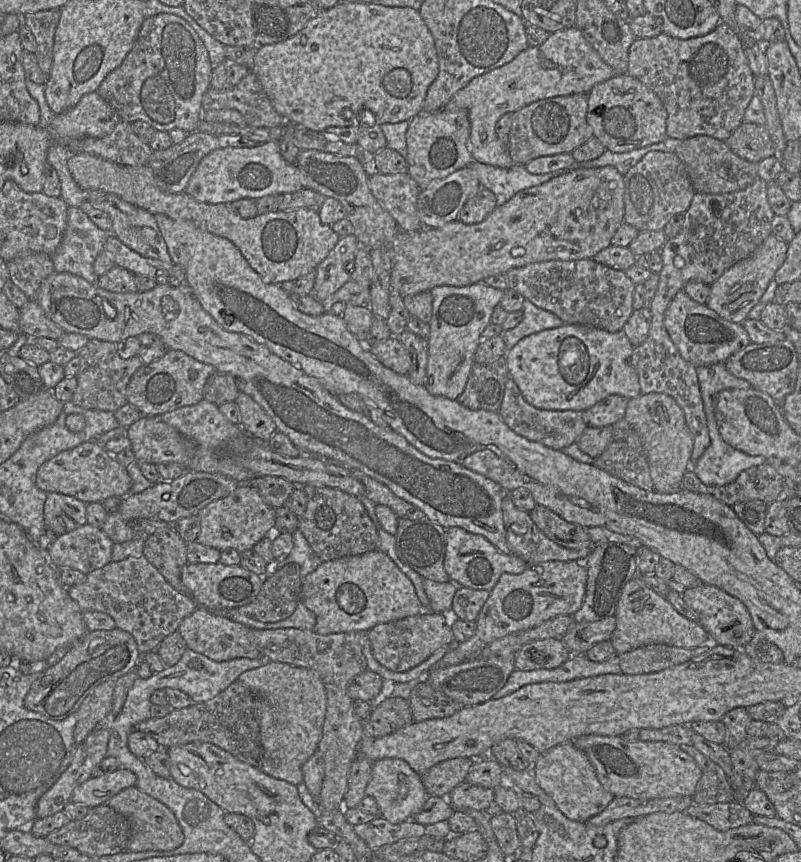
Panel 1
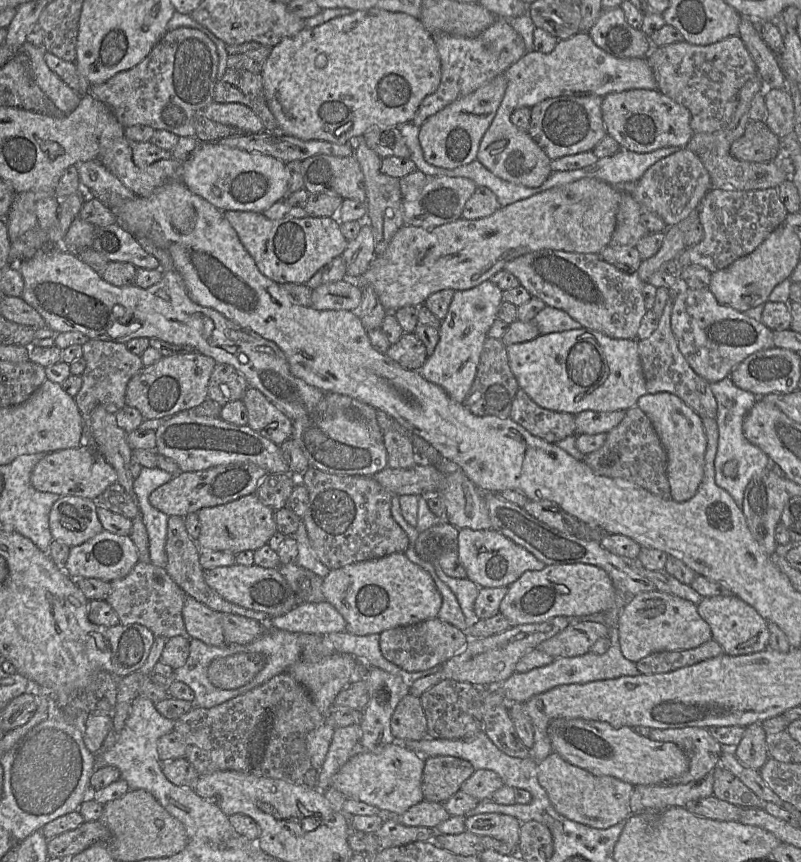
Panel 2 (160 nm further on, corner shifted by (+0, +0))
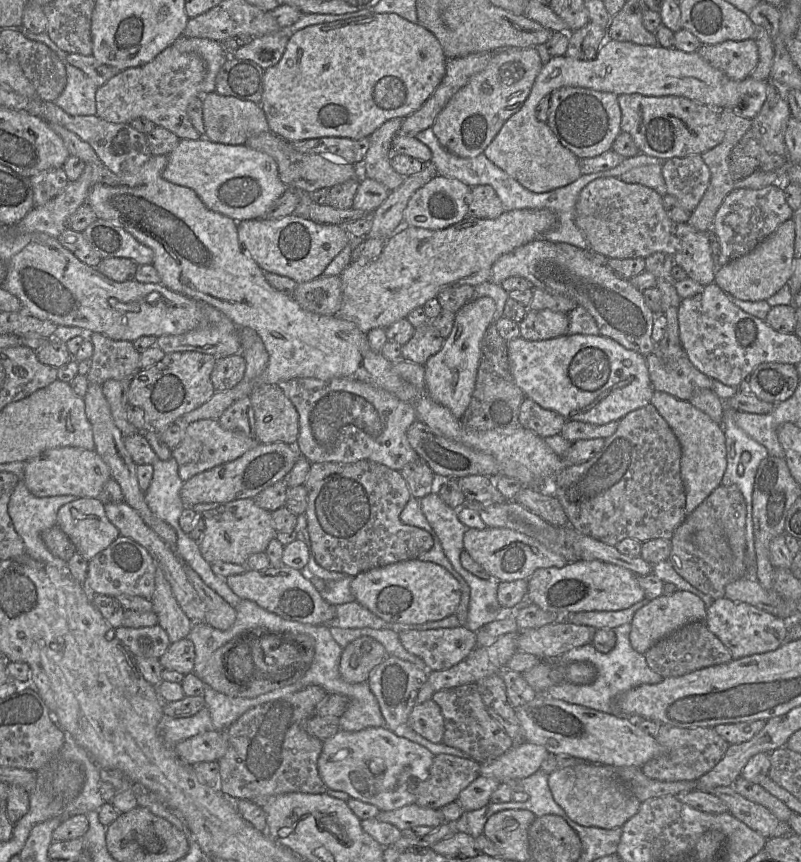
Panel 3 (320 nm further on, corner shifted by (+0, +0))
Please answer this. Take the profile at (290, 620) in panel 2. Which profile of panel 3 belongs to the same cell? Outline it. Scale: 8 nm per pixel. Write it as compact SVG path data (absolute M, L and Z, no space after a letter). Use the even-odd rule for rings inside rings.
M357 601L337 605L335 617L327 622L328 627L339 628L391 629L392 625L393 623L381 619Z

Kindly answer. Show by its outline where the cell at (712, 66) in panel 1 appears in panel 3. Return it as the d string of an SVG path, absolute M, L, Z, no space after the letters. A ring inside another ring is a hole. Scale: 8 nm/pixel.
M754 39L727 40L715 45L702 44L697 53L711 66L735 81L749 77L759 60L758 47Z

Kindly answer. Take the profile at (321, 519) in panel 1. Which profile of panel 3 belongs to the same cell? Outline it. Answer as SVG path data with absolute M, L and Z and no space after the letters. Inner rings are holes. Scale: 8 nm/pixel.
M370 460L352 463L312 463L304 483L308 492L308 531L317 563L329 571L346 573L351 577L378 567L400 561L417 559L434 545L434 537L426 530L402 522L400 514L412 497L400 471Z

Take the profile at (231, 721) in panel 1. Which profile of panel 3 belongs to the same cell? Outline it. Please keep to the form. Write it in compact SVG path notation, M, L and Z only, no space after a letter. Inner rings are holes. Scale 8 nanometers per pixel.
M317 685L307 686L282 698L257 705L246 711L234 723L221 732L226 734L227 749L218 760L221 776L221 792L232 800L247 799L260 807L271 797L302 792L325 794L328 787L318 772L318 759L322 752L323 741L305 730L306 721L315 715L317 707L328 693Z

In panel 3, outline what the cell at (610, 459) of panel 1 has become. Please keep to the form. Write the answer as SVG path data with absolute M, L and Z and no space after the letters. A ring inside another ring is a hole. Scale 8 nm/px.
M648 404L647 406L634 410L624 416L619 421L619 426L616 432L605 439L604 447L594 457L581 464L565 466L565 468L556 476L556 480L554 480L554 496L561 503L569 519L570 526L578 532L590 536L605 544L615 546L626 538L636 539L642 543L657 538L671 539L675 530L688 516L685 509L686 493L680 472L681 454L681 446L676 435L664 418L658 413L656 408L651 404Z

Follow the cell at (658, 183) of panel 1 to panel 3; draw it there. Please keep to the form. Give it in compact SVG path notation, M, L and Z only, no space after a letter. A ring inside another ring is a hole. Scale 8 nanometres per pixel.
M700 154L666 160L662 166L662 175L666 184L667 194L674 196L680 206L689 212L693 212L699 205L711 178L710 169Z

